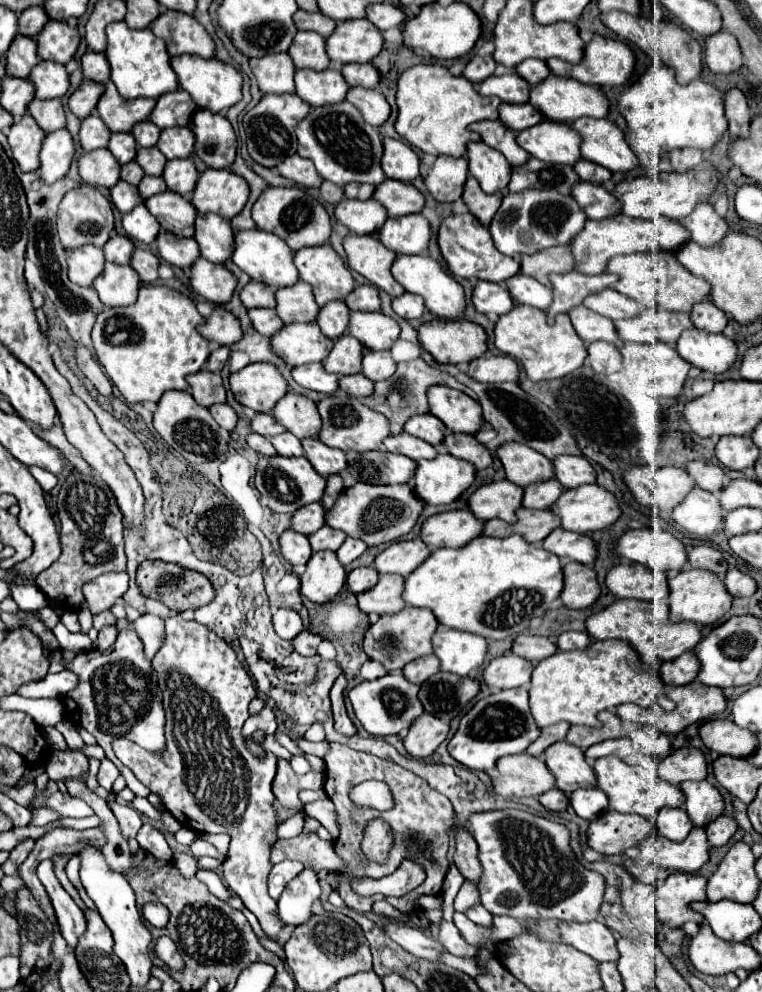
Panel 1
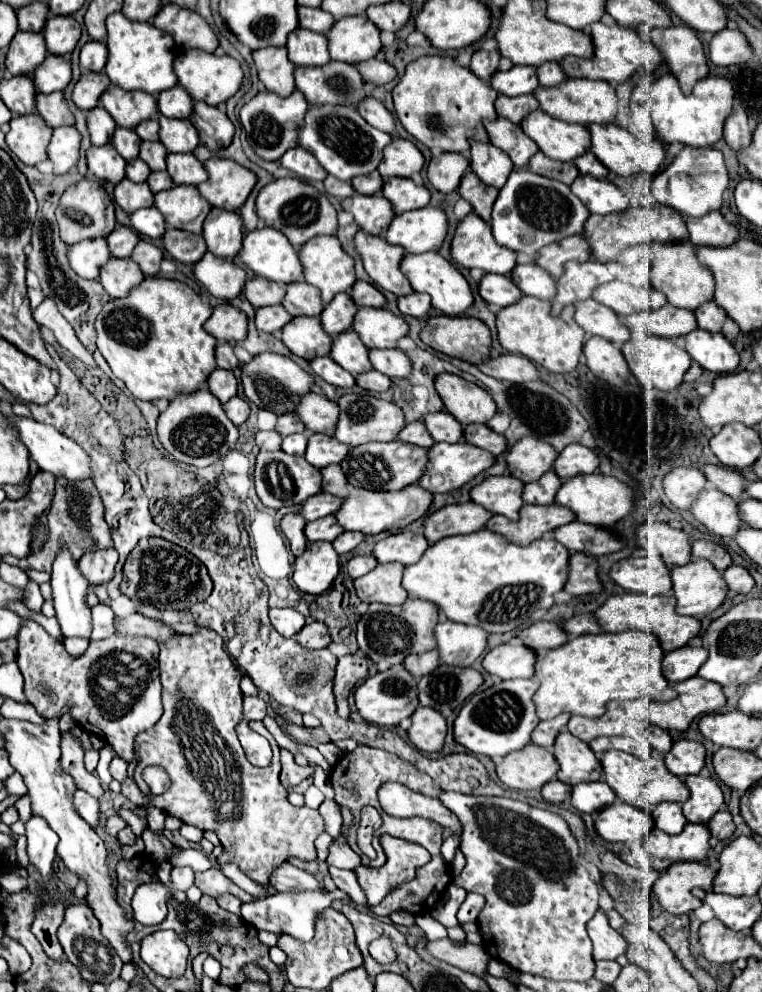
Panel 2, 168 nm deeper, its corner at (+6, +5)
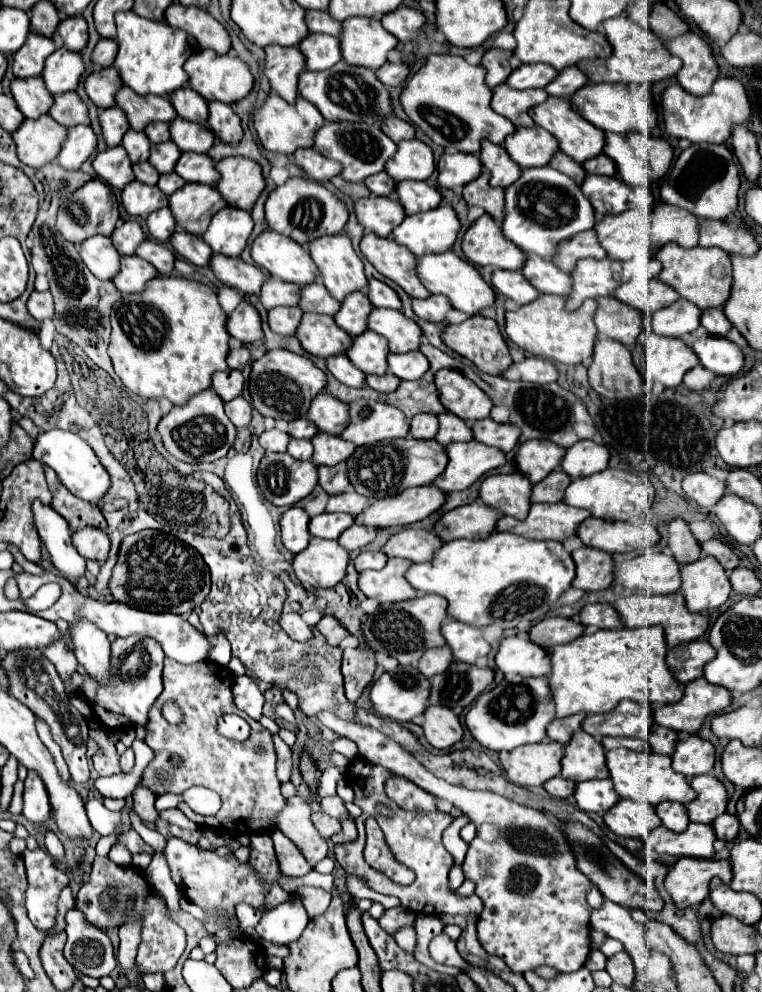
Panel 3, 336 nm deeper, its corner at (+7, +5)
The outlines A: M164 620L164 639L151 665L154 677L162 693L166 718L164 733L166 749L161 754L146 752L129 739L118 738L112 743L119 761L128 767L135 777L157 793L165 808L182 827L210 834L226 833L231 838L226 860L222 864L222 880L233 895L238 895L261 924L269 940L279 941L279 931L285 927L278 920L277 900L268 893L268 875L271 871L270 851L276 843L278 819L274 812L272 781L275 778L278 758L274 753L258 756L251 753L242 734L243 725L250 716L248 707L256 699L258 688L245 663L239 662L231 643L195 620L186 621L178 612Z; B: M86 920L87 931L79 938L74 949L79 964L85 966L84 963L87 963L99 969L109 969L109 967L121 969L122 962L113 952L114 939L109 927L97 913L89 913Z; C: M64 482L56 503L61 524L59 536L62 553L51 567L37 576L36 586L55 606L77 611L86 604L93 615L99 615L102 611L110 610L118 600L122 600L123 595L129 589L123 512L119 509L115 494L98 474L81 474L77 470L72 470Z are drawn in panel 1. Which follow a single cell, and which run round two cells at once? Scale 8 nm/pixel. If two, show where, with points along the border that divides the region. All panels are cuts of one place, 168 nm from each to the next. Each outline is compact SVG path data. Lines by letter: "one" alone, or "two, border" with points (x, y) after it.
A: one
B: one
C: two, border (126, 572), (106, 572), (90, 580), (81, 589), (86, 603)

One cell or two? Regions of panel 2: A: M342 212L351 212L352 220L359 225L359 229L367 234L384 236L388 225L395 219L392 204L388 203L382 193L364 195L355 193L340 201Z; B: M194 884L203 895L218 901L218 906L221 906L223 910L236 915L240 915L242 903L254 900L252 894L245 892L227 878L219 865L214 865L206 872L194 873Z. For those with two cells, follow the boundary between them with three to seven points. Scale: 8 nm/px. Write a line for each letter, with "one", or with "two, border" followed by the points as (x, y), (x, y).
A: one
B: two, border (218, 900), (222, 894), (232, 894), (241, 903)

